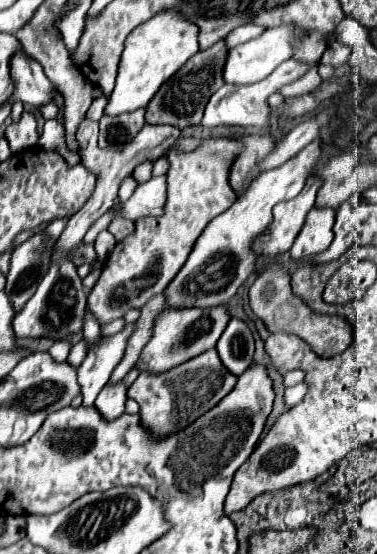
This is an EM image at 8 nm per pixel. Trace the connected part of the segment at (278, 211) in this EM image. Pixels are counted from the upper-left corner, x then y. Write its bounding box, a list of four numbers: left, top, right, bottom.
[251,176,321,256]

